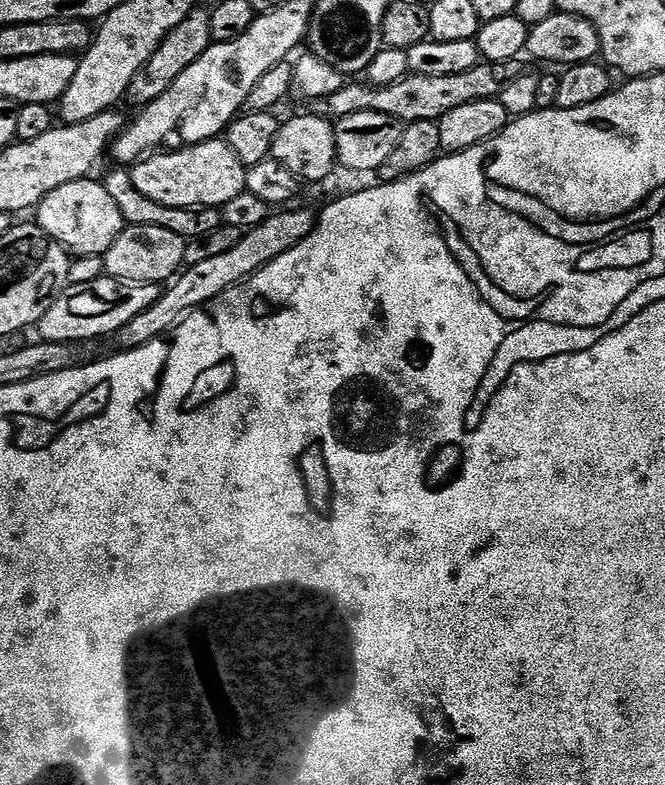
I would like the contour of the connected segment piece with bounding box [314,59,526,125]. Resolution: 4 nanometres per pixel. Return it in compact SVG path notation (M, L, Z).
M519 59L510 62L490 62L484 60L474 66L474 70L466 70L466 74L445 74L438 78L413 76L411 74L402 82L394 82L390 86L381 88L367 82L348 82L338 94L330 94L324 100L317 100L314 112L317 116L339 118L358 114L359 112L377 112L393 116L395 120L405 125L419 120L434 120L439 122L443 116L450 114L457 106L466 106L469 102L495 100L514 78L518 78L524 71L525 65L520 65Z

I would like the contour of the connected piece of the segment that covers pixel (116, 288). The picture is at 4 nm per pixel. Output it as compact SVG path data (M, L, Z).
M107 274L100 276L89 284L69 284L64 289L63 294L46 310L46 314L38 325L40 340L52 340L56 344L67 344L69 342L85 342L84 340L96 340L99 336L118 334L130 318L138 318L142 310L150 310L154 302L158 302L162 288L159 284L135 284L129 280L115 280L113 276Z

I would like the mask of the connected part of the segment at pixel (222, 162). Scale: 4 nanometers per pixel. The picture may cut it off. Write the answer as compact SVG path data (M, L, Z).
M223 139L180 146L177 152L164 151L145 156L130 168L134 186L150 202L175 208L220 208L246 190L248 169Z

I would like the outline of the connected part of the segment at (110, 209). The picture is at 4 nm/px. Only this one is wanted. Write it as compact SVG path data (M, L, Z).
M85 178L66 182L66 186L58 186L38 205L34 212L35 223L40 225L46 234L68 249L73 257L103 256L114 246L114 242L124 233L126 227L122 210L106 194L103 183L96 178Z

